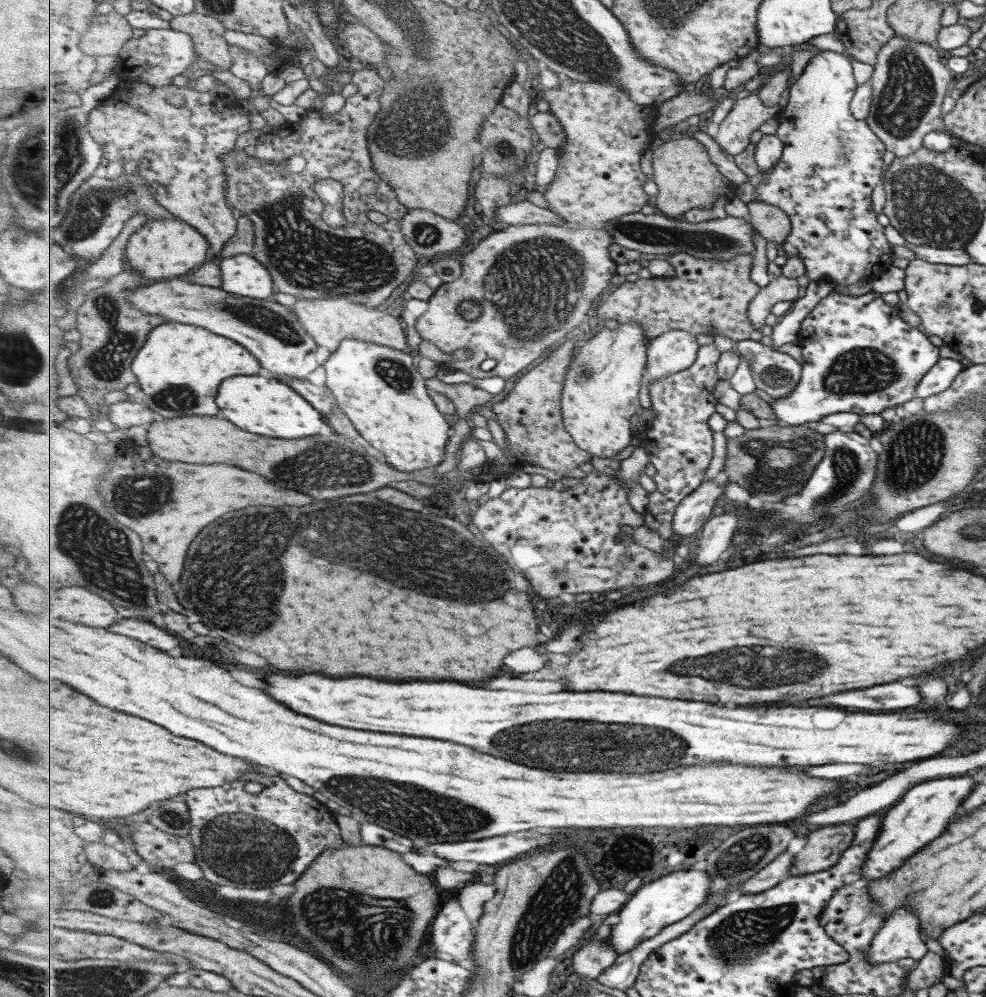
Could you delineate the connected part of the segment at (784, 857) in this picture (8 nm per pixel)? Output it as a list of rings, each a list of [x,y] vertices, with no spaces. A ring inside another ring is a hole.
[[[788,852],[779,854],[771,864],[765,866],[764,870],[742,884],[739,895],[757,894],[779,886],[793,875],[795,868],[793,863],[795,863],[795,854],[792,855]]]

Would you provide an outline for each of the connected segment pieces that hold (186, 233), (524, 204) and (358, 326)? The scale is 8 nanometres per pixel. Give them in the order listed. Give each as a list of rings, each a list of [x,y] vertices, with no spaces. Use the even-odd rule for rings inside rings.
[[[179,217],[150,219],[149,223],[139,226],[129,239],[125,252],[126,268],[137,271],[150,284],[186,278],[189,272],[207,263],[212,255],[209,239],[197,227]]]
[[[522,201],[499,207],[497,222],[505,222],[508,225],[562,224],[565,223],[565,220],[562,220],[548,207],[541,208],[541,206],[535,206],[533,202]]]
[[[299,297],[292,306],[299,322],[316,340],[319,346],[325,346],[335,353],[343,339],[361,339],[371,343],[379,343],[393,349],[409,351],[407,333],[401,319],[378,308],[353,301],[349,298],[309,299]]]

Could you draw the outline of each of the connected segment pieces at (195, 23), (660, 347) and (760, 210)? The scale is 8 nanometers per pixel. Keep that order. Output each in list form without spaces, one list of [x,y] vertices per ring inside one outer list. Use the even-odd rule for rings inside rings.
[[[195,10],[192,13],[173,17],[170,28],[191,35],[196,54],[224,70],[231,70],[234,59],[230,45],[225,40],[226,26],[220,20]]]
[[[673,329],[650,340],[649,352],[647,352],[649,362],[641,380],[642,394],[639,394],[639,402],[643,410],[652,406],[649,385],[653,385],[661,377],[691,367],[697,360],[699,349],[695,335],[681,329]]]
[[[760,200],[750,202],[748,207],[750,208],[749,221],[752,226],[767,241],[783,245],[793,231],[790,214],[782,208]]]

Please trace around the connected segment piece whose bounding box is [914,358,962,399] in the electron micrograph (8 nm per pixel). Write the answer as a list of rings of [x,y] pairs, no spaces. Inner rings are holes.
[[[939,358],[915,385],[914,398],[925,399],[944,392],[961,369],[959,361]]]

